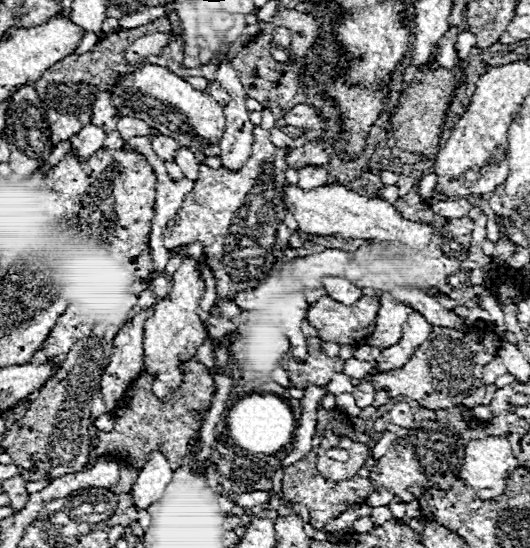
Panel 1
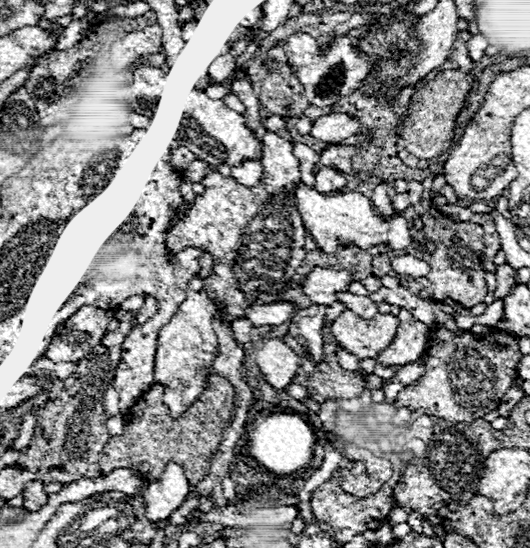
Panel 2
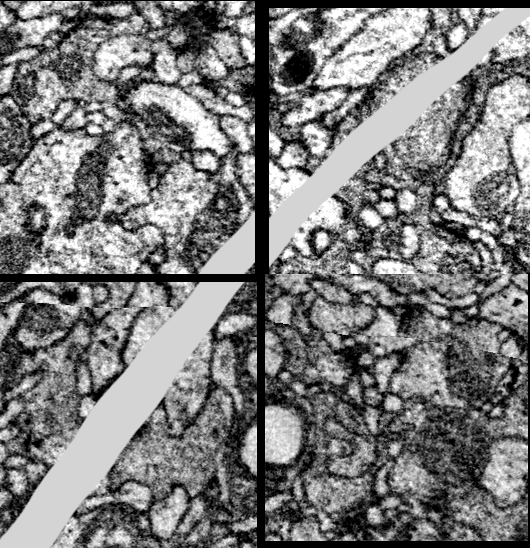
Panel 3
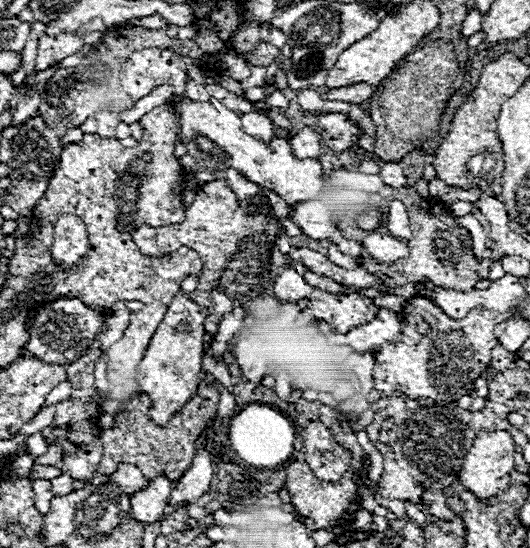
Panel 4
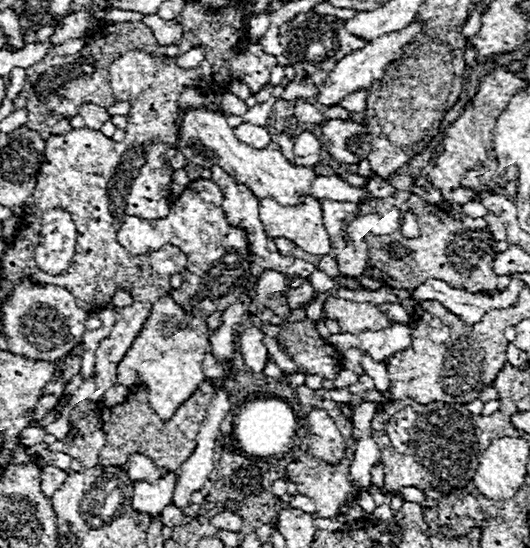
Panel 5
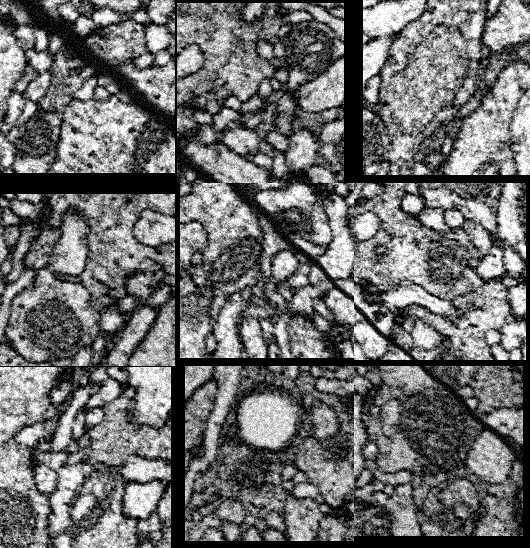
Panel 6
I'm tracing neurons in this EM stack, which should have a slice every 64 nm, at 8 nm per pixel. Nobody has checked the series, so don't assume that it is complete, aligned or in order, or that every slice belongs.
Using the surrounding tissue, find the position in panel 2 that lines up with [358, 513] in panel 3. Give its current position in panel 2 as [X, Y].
[368, 530]

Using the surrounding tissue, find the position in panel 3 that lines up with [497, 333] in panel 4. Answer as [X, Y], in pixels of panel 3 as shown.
[498, 341]

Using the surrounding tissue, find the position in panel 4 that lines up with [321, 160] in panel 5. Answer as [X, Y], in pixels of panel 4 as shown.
[326, 147]

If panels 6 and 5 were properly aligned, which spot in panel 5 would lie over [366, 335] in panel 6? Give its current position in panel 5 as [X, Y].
[374, 341]

